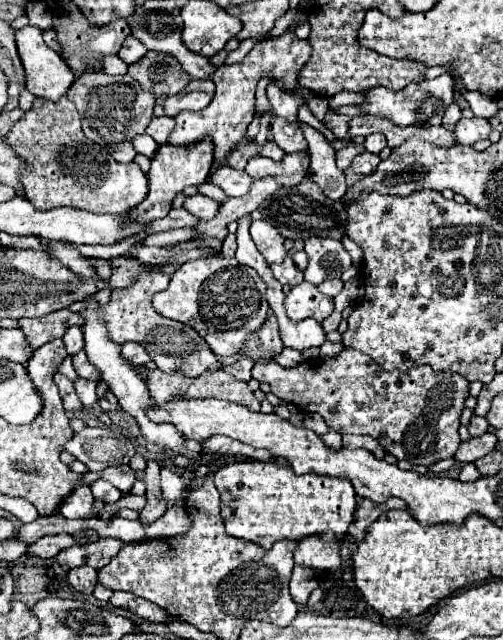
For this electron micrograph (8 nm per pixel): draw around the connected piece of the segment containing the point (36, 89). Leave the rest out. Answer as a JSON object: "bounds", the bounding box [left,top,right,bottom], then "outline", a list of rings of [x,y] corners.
{"bounds":[16,25,76,101],"outline":[[[28,25],[28,27],[18,29],[16,31],[16,45],[18,45],[18,55],[20,55],[24,71],[26,71],[26,89],[36,97],[42,97],[48,101],[58,101],[76,79],[72,75],[72,71],[68,71],[68,65],[62,61],[62,57],[54,49],[50,49],[44,43],[42,31],[38,27]]]}

